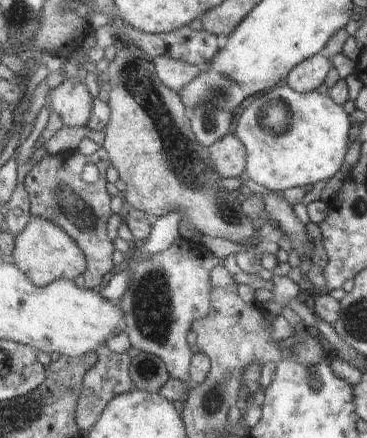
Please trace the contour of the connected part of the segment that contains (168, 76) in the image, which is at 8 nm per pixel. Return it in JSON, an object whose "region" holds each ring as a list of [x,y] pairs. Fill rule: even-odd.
{"region":[[[162,56],[155,57],[152,63],[164,85],[178,94],[184,89],[184,85],[188,85],[196,75],[200,75],[200,72],[206,69],[203,65],[194,66]]]}

